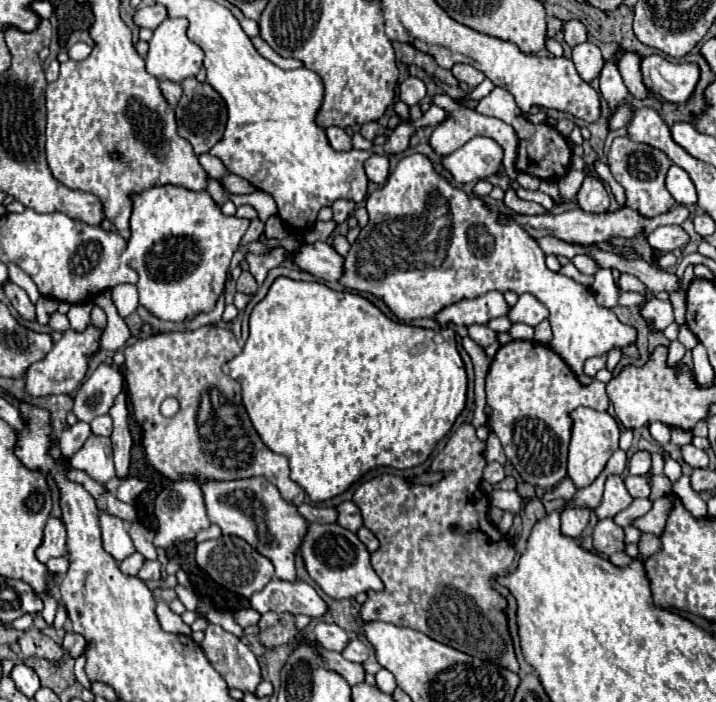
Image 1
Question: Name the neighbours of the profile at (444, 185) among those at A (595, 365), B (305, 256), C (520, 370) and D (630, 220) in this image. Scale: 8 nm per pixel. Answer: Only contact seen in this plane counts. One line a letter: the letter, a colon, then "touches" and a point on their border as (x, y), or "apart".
A: touches (589, 358)
B: touches (344, 268)
C: touches (563, 360)
D: touches (519, 224)

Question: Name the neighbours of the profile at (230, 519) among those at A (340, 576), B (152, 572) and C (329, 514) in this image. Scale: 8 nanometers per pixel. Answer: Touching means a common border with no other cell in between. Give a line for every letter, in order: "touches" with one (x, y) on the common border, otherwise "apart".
A: touches (303, 537)
B: apart
C: touches (301, 513)

